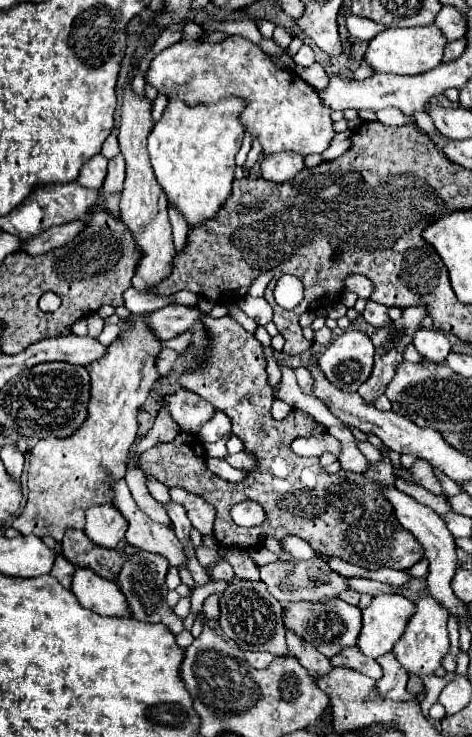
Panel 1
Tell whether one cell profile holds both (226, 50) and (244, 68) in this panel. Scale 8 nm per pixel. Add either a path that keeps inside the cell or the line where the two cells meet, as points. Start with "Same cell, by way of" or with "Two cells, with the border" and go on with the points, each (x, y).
Same cell, by way of (242, 69)

